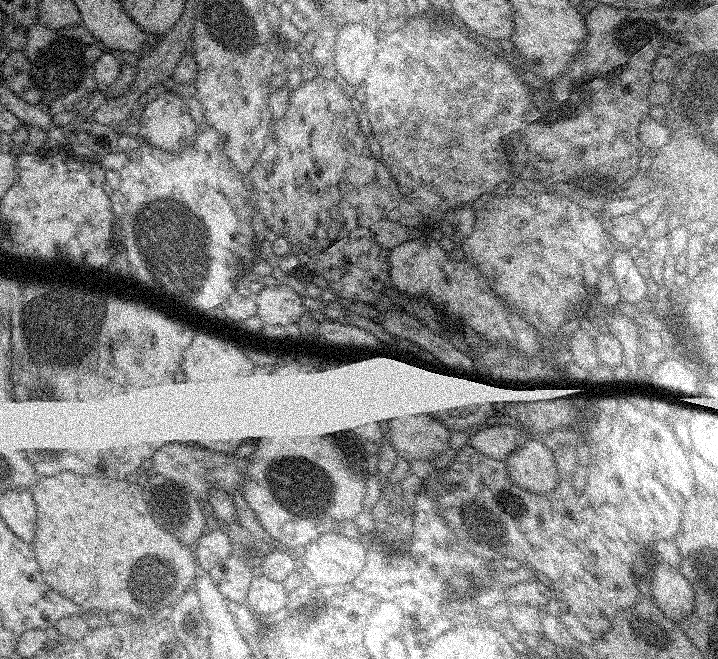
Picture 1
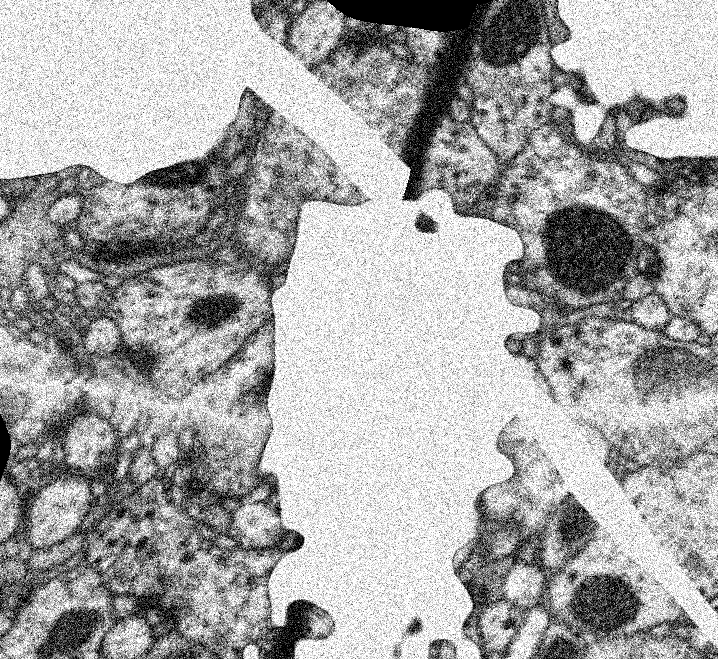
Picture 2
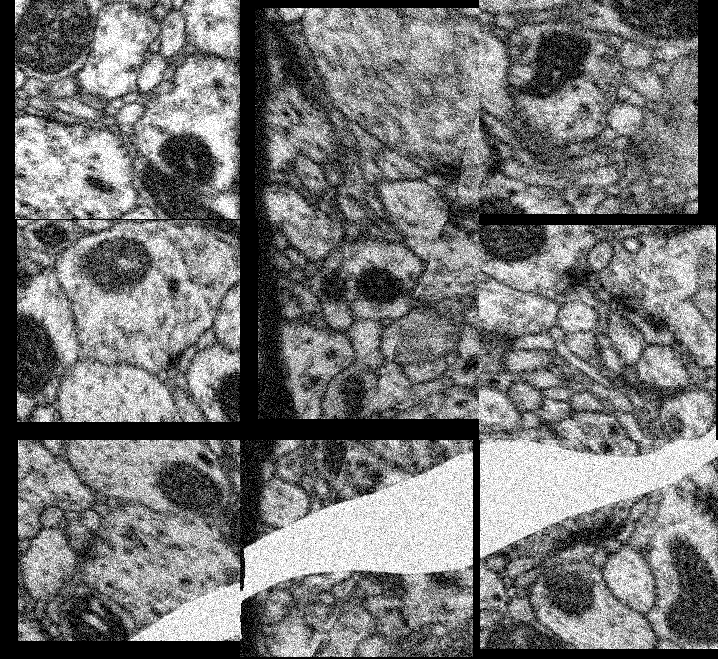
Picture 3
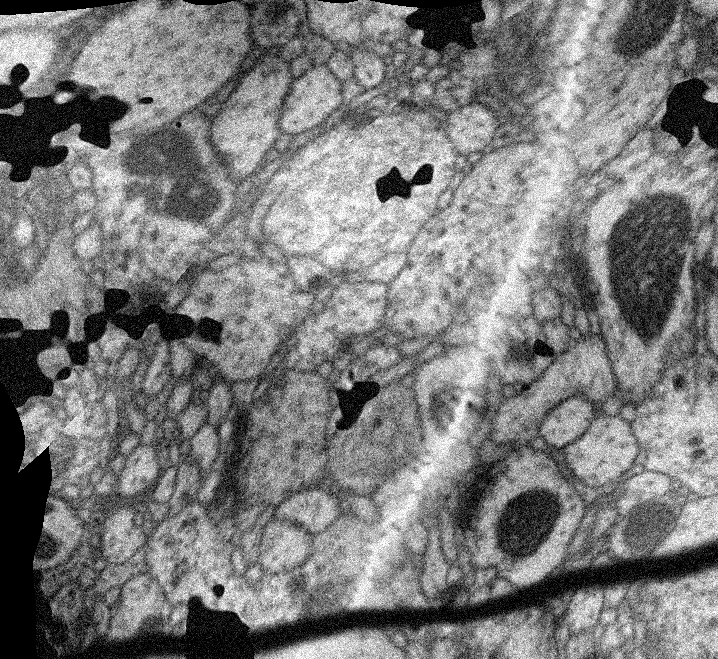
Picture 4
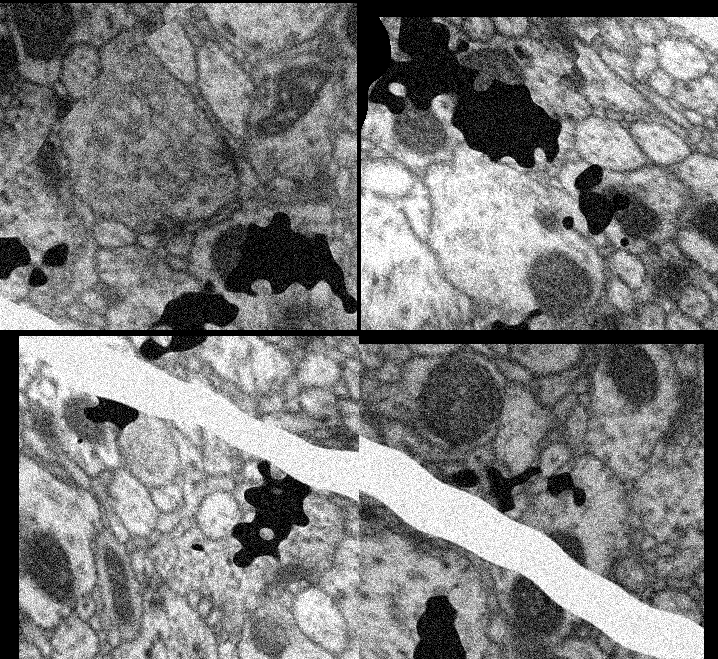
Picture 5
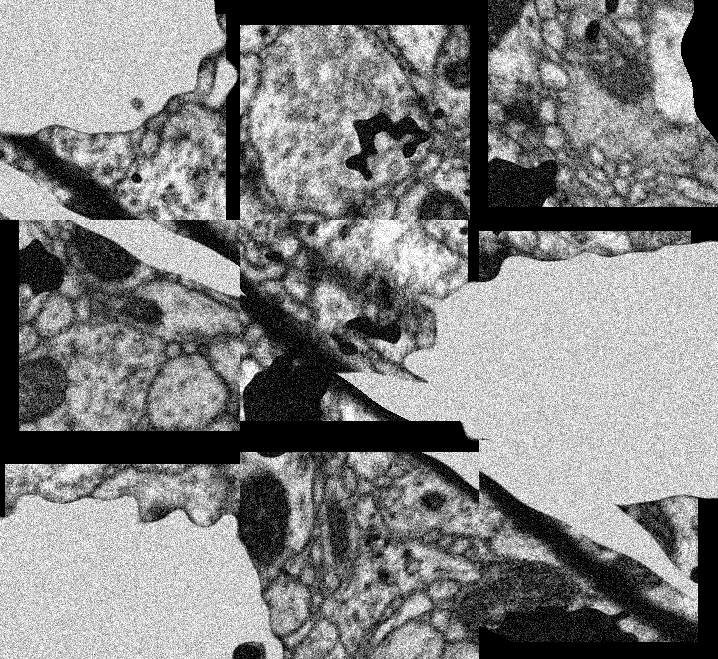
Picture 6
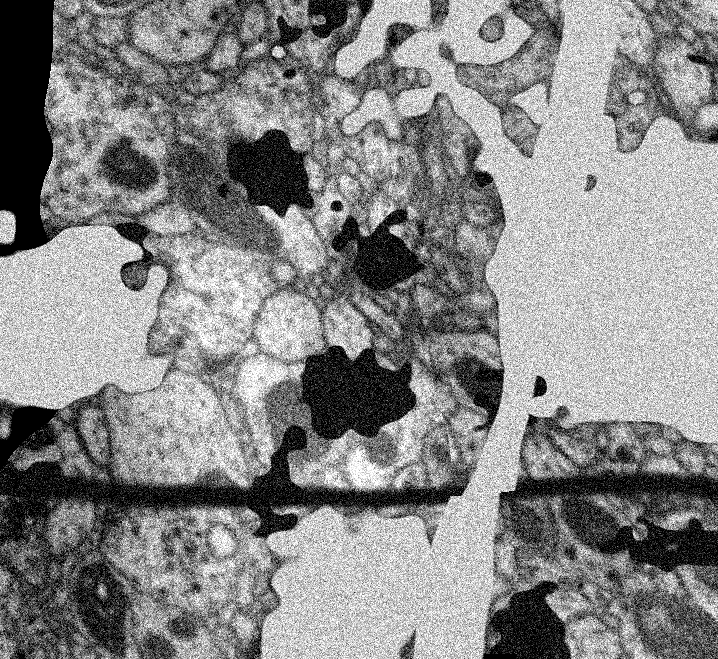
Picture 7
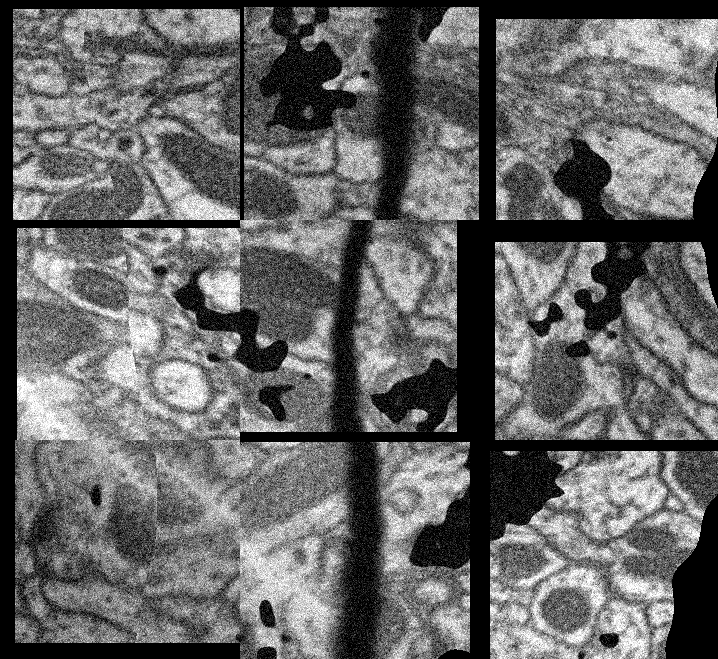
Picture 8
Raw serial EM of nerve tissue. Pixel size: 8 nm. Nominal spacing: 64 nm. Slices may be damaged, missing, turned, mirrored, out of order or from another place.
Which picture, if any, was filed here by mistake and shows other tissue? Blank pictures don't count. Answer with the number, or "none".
8

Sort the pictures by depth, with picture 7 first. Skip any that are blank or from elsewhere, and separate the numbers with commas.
7, 3, 5, 6, 2, 1, 4

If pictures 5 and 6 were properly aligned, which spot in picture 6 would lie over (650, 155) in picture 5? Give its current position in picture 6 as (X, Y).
(230, 384)

